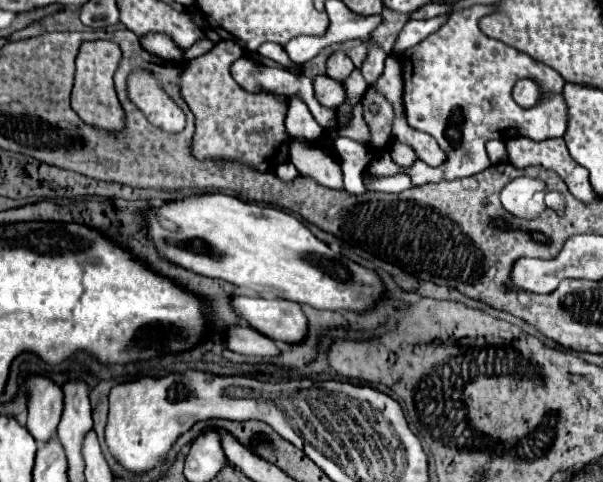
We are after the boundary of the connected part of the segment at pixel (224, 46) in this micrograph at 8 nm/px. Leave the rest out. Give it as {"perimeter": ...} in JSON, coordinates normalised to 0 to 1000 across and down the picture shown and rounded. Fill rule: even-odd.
{"perimeter":[[[367,83],[350,108],[343,108],[343,112],[337,112],[337,116],[330,116],[330,120],[323,120],[323,124],[313,124],[313,129],[307,129],[307,141],[300,145],[300,154],[297,154],[297,187],[300,187],[300,199],[303,199],[303,207],[310,212],[310,220],[313,220],[313,228],[323,237],[323,249],[327,249],[327,274],[320,278],[320,290],[317,290],[317,320],[327,328],[327,332],[353,332],[353,336],[396,336],[396,340],[403,340],[403,344],[413,344],[413,349],[420,349],[420,353],[426,353],[426,357],[453,357],[466,336],[476,336],[479,332],[479,299],[483,299],[483,282],[476,278],[476,266],[473,266],[473,237],[476,237],[476,203],[473,199],[456,199],[456,195],[430,195],[430,199],[423,199],[423,195],[406,195],[406,187],[400,187],[396,178],[393,178],[393,170],[383,162],[383,149],[380,149],[380,141],[383,141],[385,129],[393,124],[403,116],[403,102],[396,91],[386,87],[386,83]]]}

